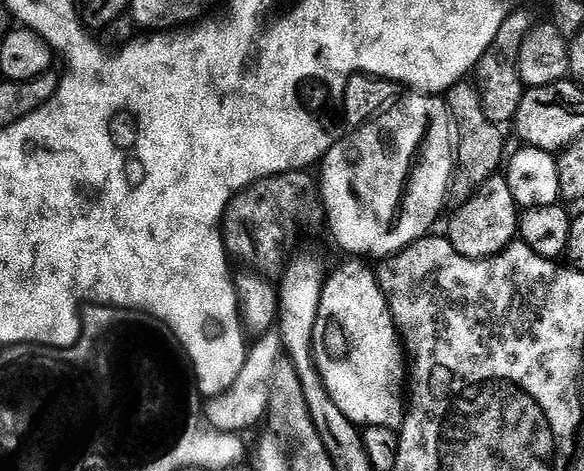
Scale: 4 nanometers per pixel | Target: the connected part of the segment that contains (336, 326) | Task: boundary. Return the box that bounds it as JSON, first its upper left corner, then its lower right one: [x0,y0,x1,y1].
[315,266,402,426]

